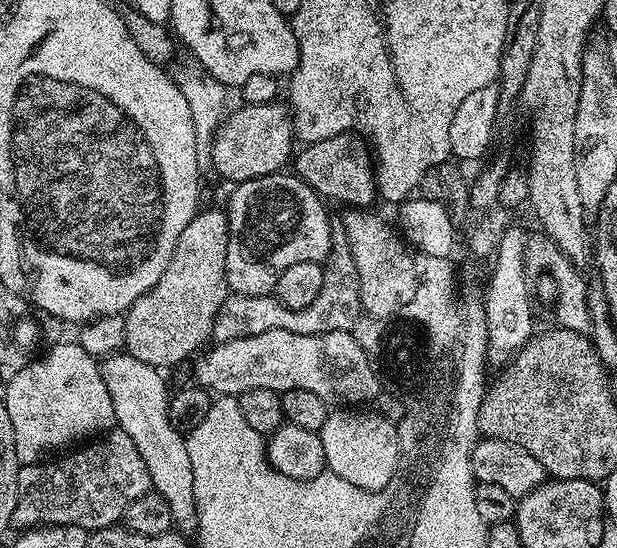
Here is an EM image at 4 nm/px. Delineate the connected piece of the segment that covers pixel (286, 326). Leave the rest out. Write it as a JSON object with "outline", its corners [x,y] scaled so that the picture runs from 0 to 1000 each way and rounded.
{"outline":[[[546,438],[540,443],[540,456],[533,462],[525,480],[524,526],[517,540],[489,566],[465,562],[447,540],[394,540],[373,535],[371,546],[355,562],[348,577],[348,591],[342,611],[347,626],[373,624],[394,613],[420,613],[420,606],[439,606],[457,602],[459,606],[478,606],[480,609],[528,609],[530,606],[566,606],[572,593],[587,580],[585,535],[582,533],[582,496],[575,493],[575,474],[562,460],[558,440]]]}

